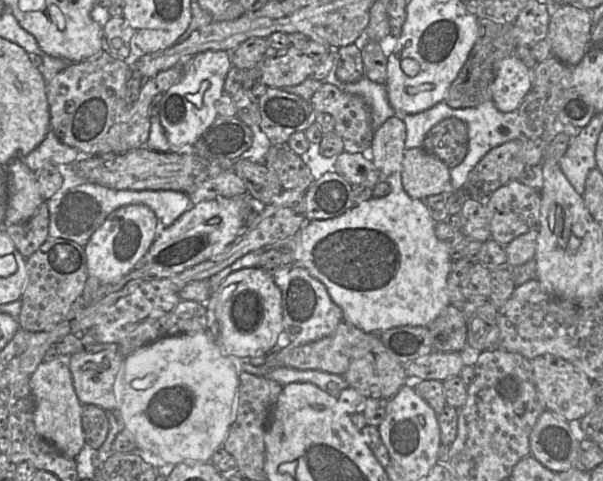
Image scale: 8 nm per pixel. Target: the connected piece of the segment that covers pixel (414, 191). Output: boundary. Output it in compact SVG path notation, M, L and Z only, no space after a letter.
M423 147L404 151L401 176L404 190L415 199L454 191L450 168Z

